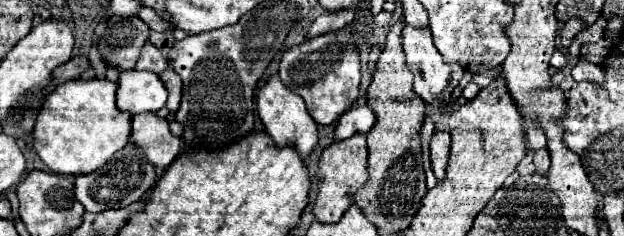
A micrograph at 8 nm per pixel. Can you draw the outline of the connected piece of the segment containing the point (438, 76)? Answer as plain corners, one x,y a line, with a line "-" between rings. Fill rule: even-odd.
406,26
402,32
402,42
404,42
404,52
406,52
406,64
414,74
414,92
426,100
434,108
441,108
447,104
452,96
452,90
458,86
460,78
464,76
464,68
456,62
444,62
442,54
436,50
432,42
430,30
418,30
412,26

